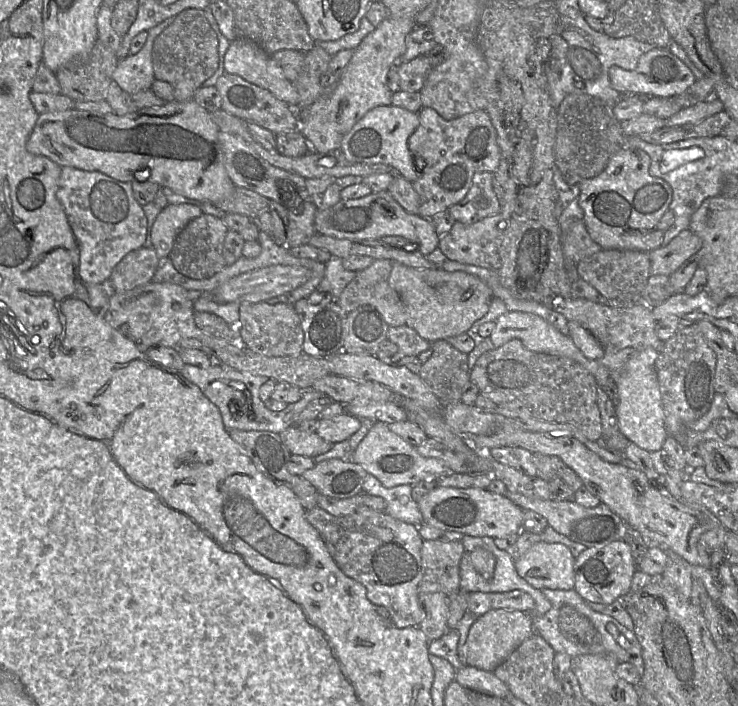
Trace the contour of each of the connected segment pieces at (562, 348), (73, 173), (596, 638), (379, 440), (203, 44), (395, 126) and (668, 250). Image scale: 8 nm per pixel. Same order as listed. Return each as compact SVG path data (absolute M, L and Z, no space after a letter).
M507 311L496 320L496 326L489 336L495 346L500 347L512 339L519 339L523 345L537 353L545 353L555 356L563 356L579 363L589 373L594 375L600 366L598 361L590 360L576 347L569 335L562 334L552 324L542 317L527 312Z
M61 167L57 199L61 203L79 249L79 276L87 284L107 285L115 266L128 253L144 247L147 218L142 206L133 196L129 182L115 180L99 171L84 171Z
M544 588L541 591L550 602L551 608L541 616L533 616L533 631L543 637L556 653L564 652L571 657L576 657L584 654L602 653L616 646L616 640L619 634L617 634L616 628L611 625L614 622L608 620L612 619L612 617L592 610L575 589L558 590Z
M376 421L358 447L347 457L361 465L386 488L398 485L414 485L423 480L436 480L449 473L443 461L421 456L416 447L406 443L393 433L387 423Z
M189 8L179 13L174 21L154 41L152 48L154 78L171 85L175 101L193 99L195 92L216 72L219 66L218 37L211 28L204 10Z
M393 105L379 106L367 112L343 137L340 150L347 161L363 164L385 164L393 167L399 176L415 182L420 176L408 147L408 139L419 125L415 112Z
M690 229L681 231L666 246L649 253L651 275L670 276L702 247L702 240Z

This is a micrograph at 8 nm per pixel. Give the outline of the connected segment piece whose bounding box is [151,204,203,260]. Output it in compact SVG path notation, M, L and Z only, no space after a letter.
M169 204L162 209L151 229L151 244L159 260L169 257L174 242L184 228L203 214L191 204Z

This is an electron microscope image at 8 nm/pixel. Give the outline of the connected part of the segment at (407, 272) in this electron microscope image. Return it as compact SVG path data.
M393 262L389 285L398 293L405 306L406 325L431 343L467 333L478 319L487 314L494 298L492 290L475 275L464 271L449 272L442 268L416 269L397 262Z

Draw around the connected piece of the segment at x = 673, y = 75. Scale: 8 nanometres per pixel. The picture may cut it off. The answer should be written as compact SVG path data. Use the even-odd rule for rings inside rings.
M654 47L641 55L634 70L613 65L610 68L610 81L612 87L622 95L674 97L684 93L696 81L696 77L689 67L667 48Z

